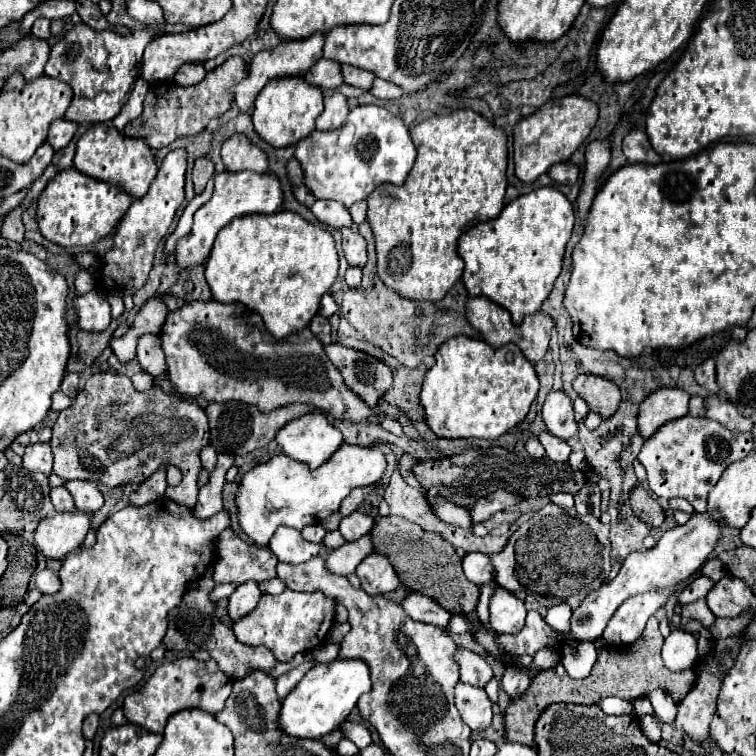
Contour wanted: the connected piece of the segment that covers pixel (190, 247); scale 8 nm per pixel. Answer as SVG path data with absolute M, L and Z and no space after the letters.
M223 171L221 175L217 175L211 199L195 211L191 231L185 237L181 237L175 245L173 257L175 257L177 271L179 273L189 271L195 265L205 263L205 259L209 257L209 251L213 247L213 241L223 225L229 225L235 217L243 217L247 213L249 215L253 215L253 213L271 215L281 207L281 201L283 201L283 195L281 195L279 179L271 173L251 173L251 171L229 173L229 171Z

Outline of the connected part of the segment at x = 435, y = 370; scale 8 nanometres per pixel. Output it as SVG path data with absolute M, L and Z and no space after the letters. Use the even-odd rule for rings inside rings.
M451 337L447 339L435 353L435 365L425 373L419 405L425 411L425 419L429 429L437 437L445 439L499 439L503 433L513 429L517 423L525 419L531 403L535 401L539 391L539 379L531 363L521 355L519 347L503 345L493 349L481 339L471 337Z

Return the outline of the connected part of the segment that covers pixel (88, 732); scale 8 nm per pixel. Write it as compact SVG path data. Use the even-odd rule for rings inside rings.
M96 713L90 714L84 721L82 733L85 740L93 740L99 727L100 717Z

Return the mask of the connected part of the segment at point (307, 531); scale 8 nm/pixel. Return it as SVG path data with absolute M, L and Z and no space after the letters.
M311 525L311 527L303 527L301 529L301 535L307 539L307 541L311 541L311 543L321 543L323 541L323 537L325 537L325 529L321 527L321 525Z

